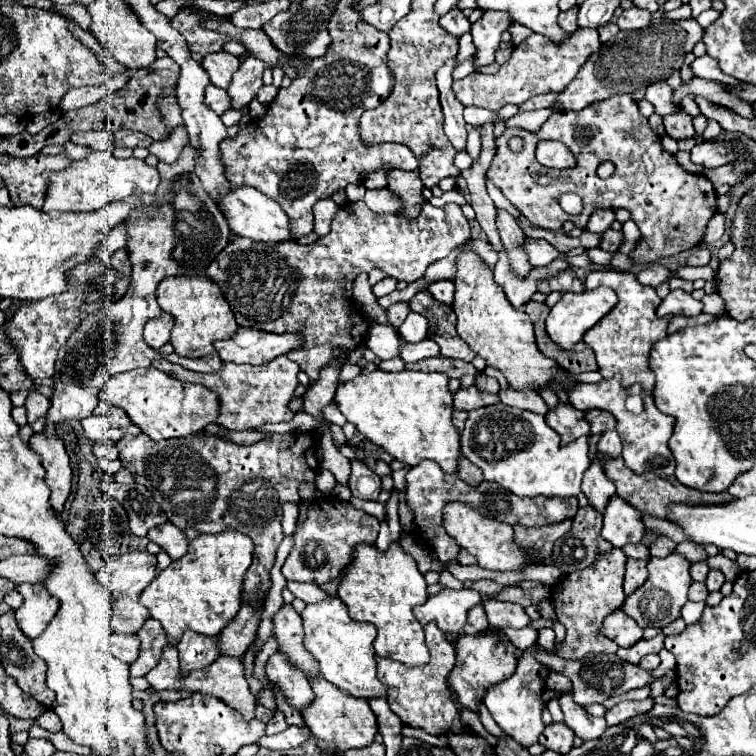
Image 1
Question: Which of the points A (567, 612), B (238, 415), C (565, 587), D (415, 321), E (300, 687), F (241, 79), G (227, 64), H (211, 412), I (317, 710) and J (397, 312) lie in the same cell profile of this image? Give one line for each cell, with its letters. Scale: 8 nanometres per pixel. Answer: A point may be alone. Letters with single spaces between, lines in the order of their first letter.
A C
B
D
E
F
G
H
I
J

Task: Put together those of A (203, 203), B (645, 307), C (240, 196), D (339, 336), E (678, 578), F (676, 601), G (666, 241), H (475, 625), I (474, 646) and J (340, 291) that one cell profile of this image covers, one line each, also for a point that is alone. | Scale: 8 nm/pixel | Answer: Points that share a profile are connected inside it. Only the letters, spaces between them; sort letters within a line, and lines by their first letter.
A
B
C
D J
E F
G
H
I

